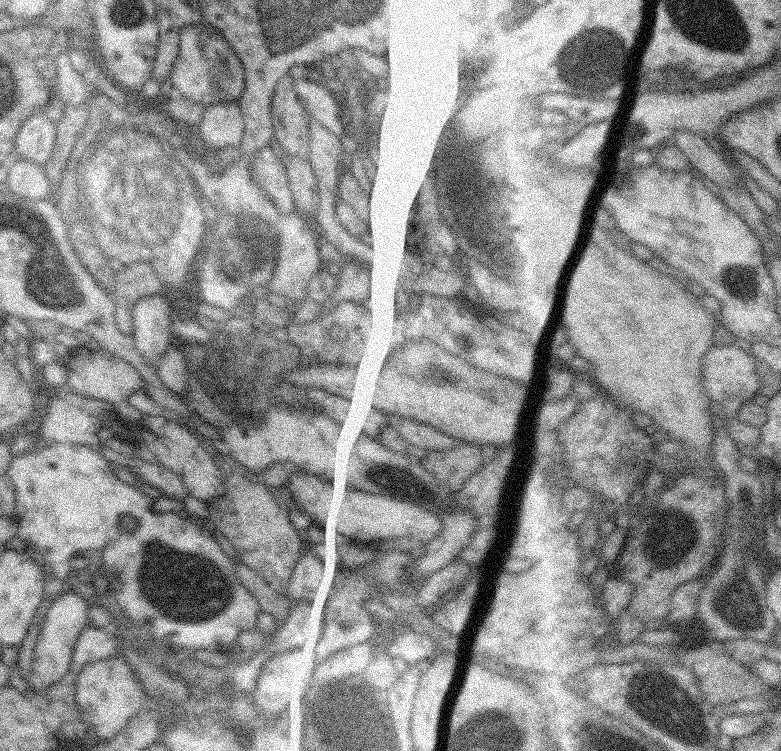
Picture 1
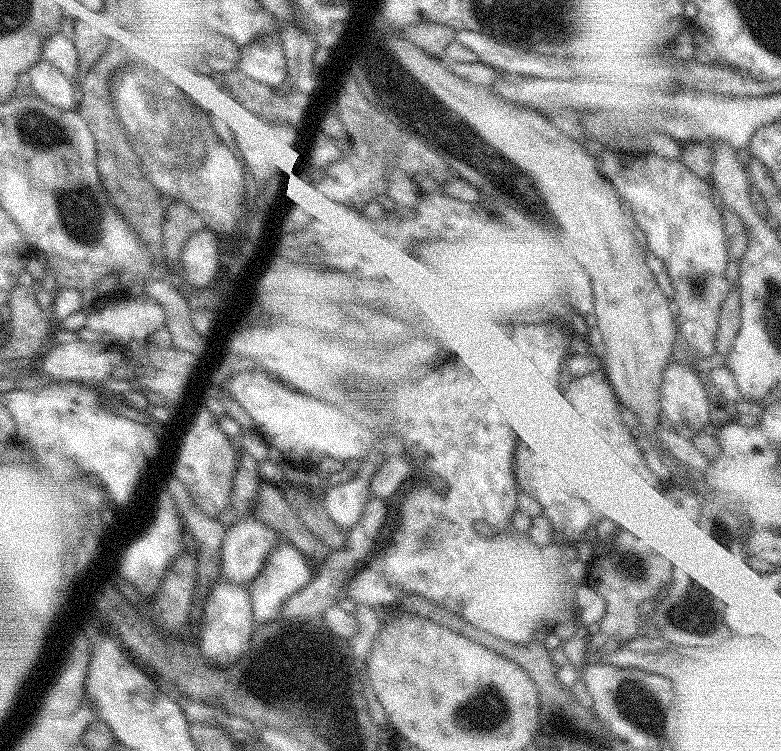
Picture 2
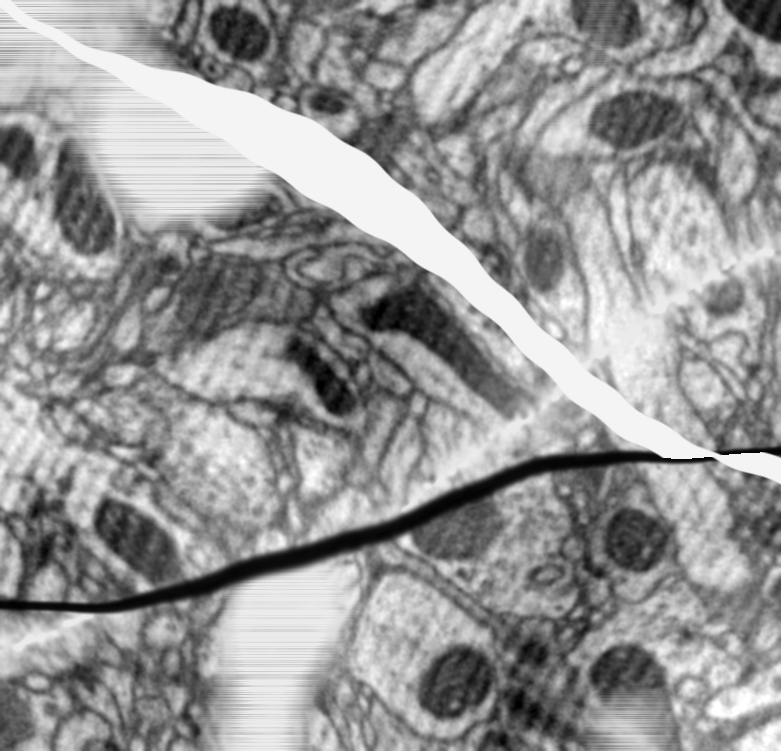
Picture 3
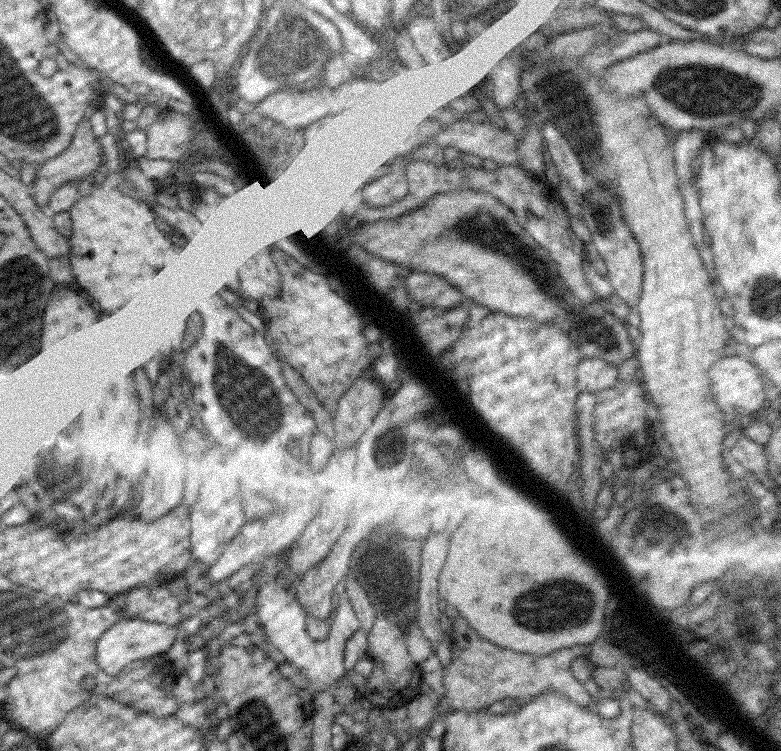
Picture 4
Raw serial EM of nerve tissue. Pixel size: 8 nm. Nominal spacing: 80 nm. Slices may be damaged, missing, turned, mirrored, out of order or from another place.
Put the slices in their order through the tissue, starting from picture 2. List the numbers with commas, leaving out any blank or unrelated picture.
2, 1, 4, 3

